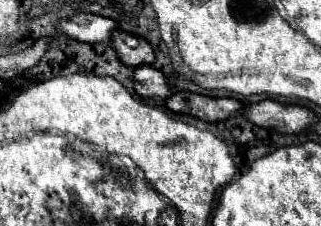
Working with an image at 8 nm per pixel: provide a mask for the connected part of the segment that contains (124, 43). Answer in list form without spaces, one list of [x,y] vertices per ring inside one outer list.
[[[115,30],[113,38],[111,38],[111,46],[117,50],[119,60],[133,68],[137,68],[141,64],[153,64],[153,60],[155,60],[155,52],[149,42],[137,38],[137,36],[131,36],[127,32],[121,32],[121,30]]]

